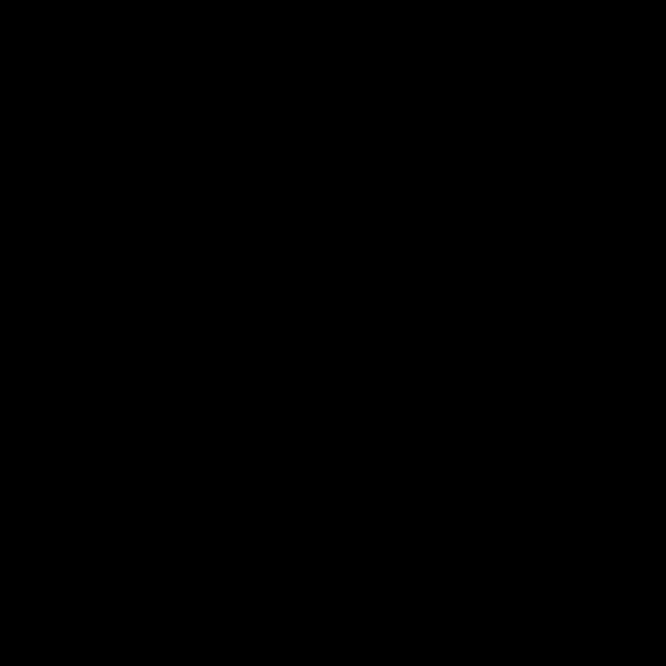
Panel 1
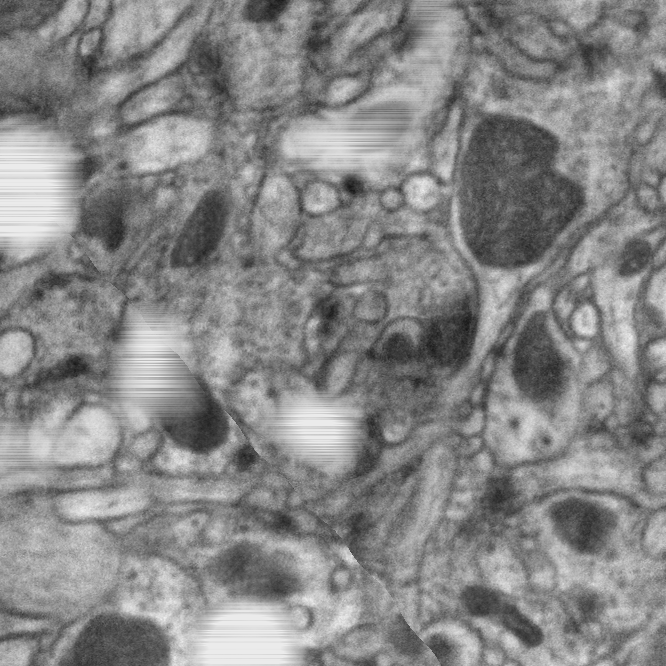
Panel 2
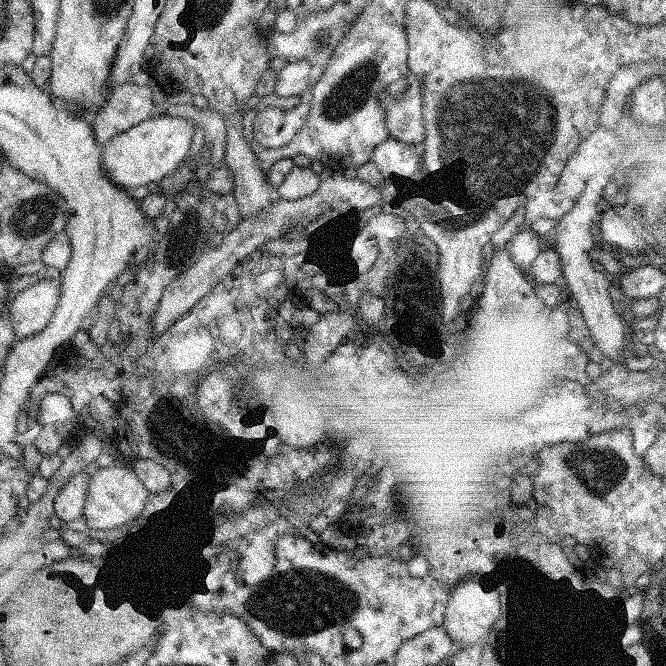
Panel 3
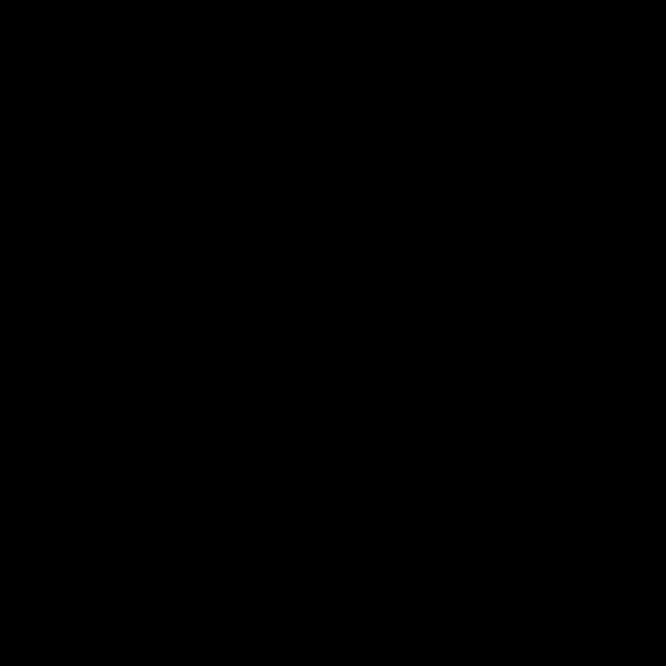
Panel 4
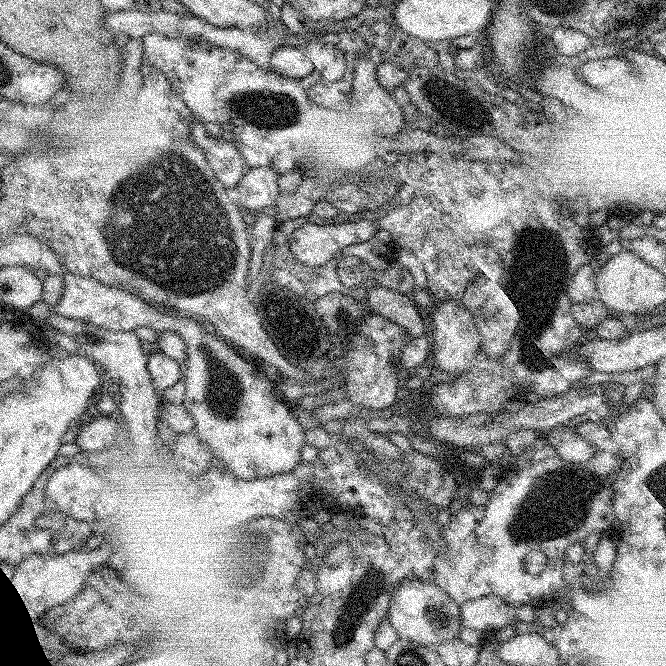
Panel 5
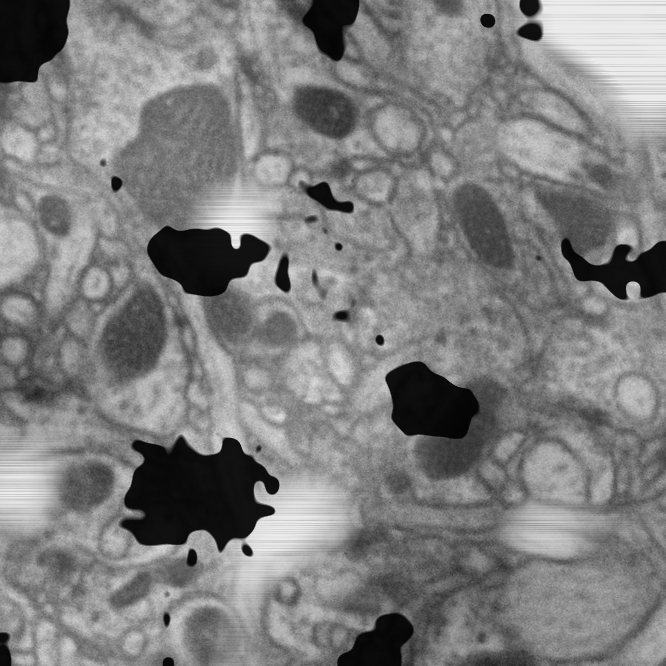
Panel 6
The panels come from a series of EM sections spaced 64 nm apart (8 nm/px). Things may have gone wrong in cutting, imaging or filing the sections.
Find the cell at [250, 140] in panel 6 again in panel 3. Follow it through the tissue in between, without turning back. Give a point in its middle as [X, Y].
[403, 119]

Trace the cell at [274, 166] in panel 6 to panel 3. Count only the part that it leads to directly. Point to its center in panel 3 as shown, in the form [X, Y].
[396, 162]

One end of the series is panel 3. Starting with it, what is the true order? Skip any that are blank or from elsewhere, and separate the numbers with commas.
3, 5, 2, 6

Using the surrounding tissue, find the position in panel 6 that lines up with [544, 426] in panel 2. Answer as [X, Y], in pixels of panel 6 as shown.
[126, 391]

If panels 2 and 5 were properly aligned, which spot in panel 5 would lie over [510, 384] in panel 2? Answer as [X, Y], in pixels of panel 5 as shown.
[257, 399]

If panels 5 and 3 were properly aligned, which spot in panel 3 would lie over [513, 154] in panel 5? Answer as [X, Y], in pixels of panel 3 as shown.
[166, 311]

